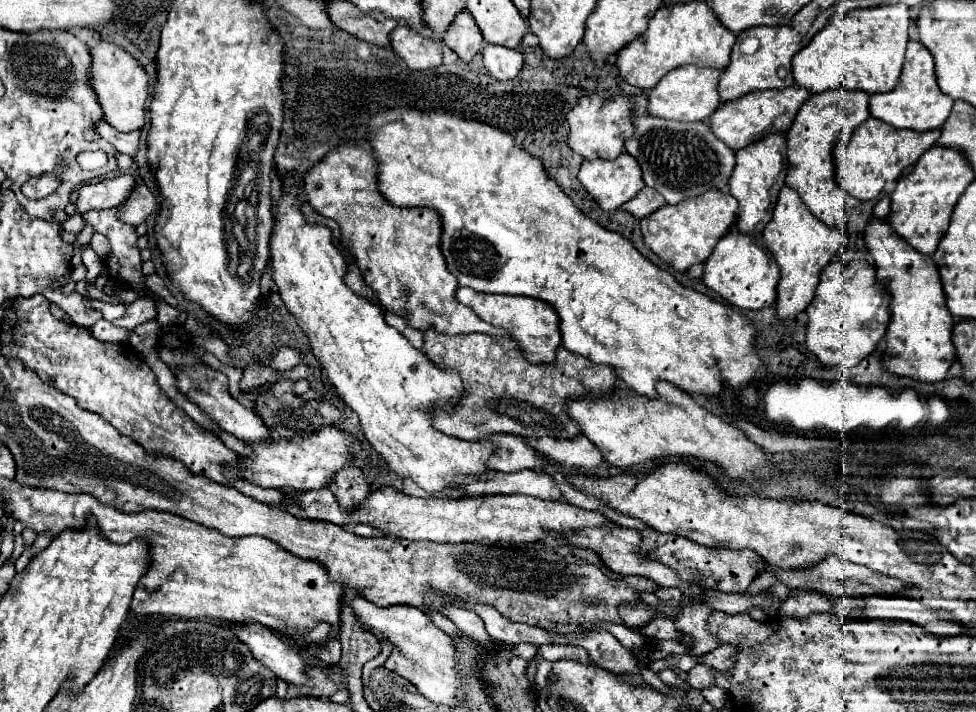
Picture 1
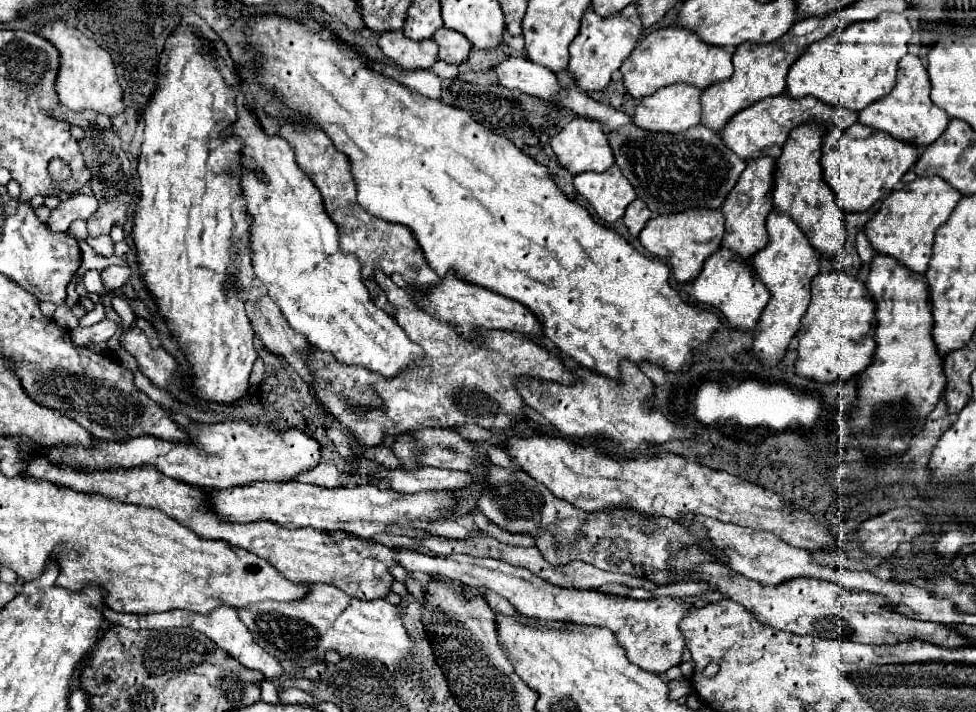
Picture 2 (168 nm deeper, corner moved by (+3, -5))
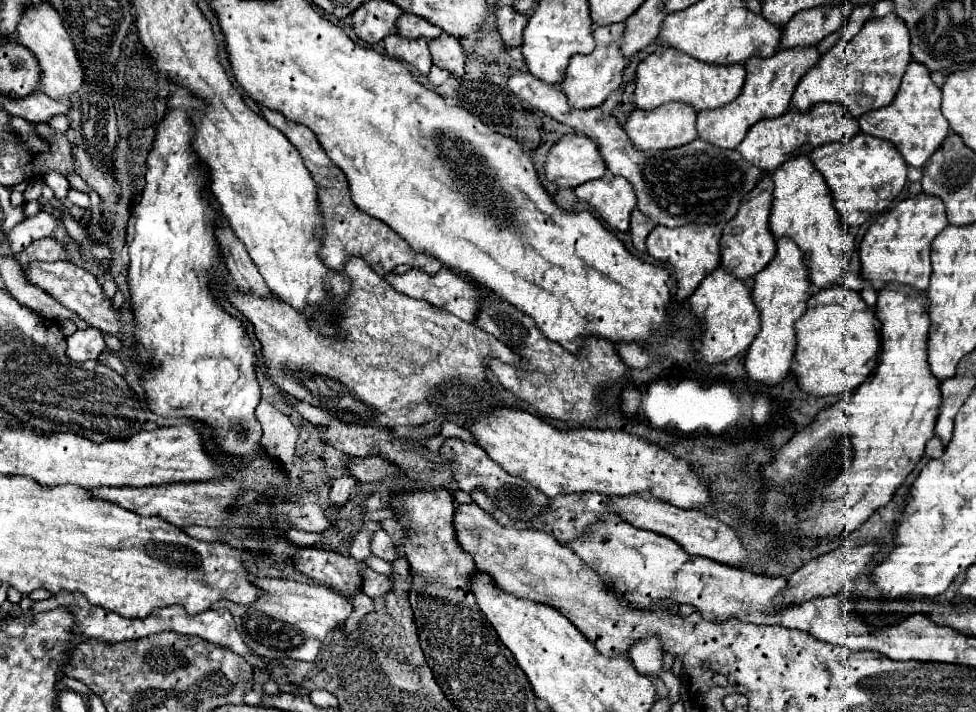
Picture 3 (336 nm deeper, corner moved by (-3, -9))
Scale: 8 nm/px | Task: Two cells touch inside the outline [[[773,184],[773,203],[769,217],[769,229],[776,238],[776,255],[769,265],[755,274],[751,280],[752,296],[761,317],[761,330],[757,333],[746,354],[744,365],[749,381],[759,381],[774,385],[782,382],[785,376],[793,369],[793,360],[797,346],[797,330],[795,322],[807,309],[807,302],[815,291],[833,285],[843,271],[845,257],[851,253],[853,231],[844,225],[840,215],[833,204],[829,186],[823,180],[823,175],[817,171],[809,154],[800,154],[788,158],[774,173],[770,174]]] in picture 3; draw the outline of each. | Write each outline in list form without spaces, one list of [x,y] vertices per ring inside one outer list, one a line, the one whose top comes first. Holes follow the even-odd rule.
[[[800,154],[788,158],[770,176],[774,184],[769,217],[771,233],[776,239],[789,237],[795,241],[805,257],[809,280],[815,291],[833,285],[841,277],[845,257],[851,253],[853,231],[840,220],[823,175],[810,161],[809,154]]]
[[[780,237],[776,239],[776,247],[774,259],[751,280],[753,300],[760,311],[761,330],[744,354],[749,381],[755,379],[759,383],[774,385],[773,388],[793,369],[797,346],[795,322],[805,313],[807,302],[814,292],[805,257],[795,241],[789,237]]]

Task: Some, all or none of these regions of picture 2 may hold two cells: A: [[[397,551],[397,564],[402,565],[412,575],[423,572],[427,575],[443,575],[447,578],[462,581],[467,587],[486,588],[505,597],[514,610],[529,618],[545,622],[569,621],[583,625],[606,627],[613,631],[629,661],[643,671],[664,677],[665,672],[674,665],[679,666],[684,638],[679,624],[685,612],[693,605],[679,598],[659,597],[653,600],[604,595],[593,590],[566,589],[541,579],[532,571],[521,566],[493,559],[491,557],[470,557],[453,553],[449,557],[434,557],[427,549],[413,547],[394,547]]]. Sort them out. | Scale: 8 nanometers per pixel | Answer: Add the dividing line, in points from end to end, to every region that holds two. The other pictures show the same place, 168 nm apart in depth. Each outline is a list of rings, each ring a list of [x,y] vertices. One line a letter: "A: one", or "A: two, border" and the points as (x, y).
A: one

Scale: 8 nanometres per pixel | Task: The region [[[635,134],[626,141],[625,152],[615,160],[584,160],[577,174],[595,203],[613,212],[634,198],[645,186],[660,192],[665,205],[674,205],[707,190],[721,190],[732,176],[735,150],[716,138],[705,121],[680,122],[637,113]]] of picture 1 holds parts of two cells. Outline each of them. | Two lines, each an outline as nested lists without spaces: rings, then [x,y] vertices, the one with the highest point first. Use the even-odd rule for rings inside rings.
[[[637,113],[635,134],[626,141],[625,152],[640,163],[646,186],[660,192],[665,205],[674,205],[707,190],[721,190],[732,176],[735,150],[716,138],[705,121],[680,122]]]
[[[622,152],[622,155],[615,160],[602,158],[584,160],[580,166],[577,178],[583,184],[583,187],[586,188],[586,191],[591,194],[595,203],[608,212],[621,208],[625,202],[634,198],[646,186],[640,163],[637,163],[637,160],[628,155],[628,152]]]

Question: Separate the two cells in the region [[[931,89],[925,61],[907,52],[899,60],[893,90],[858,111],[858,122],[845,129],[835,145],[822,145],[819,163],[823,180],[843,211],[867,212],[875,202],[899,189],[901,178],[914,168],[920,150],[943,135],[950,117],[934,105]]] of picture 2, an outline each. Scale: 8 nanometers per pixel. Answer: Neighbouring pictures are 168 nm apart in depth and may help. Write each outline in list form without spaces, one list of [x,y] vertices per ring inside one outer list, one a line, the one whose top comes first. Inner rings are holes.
[[[907,54],[899,60],[896,84],[885,97],[867,105],[858,111],[858,122],[861,125],[889,133],[891,137],[917,148],[925,148],[943,135],[949,124],[950,117],[934,105],[931,100],[931,83],[925,61],[914,54]]]
[[[857,122],[844,130],[835,145],[822,145],[819,163],[823,180],[843,211],[867,212],[873,204],[887,198],[902,185],[901,178],[912,168],[920,155],[920,148],[894,139],[884,131]]]

